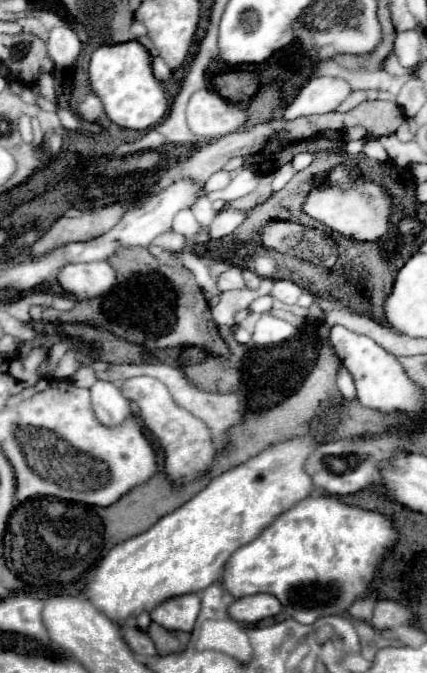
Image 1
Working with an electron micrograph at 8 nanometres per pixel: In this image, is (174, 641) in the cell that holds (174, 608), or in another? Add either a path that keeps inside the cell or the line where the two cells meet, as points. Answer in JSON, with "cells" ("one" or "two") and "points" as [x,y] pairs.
{"cells":"two","points":[[152,622],[156,622],[156,624],[159,624],[160,626],[162,626],[162,628],[165,628],[166,630],[190,633]]}

